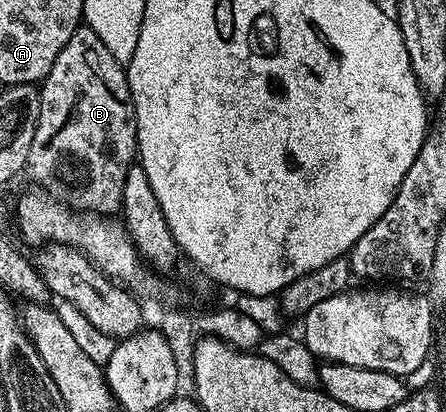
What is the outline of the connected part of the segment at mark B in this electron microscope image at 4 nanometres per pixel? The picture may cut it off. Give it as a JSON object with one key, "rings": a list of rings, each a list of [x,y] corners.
{"rings":[[[81,26],[73,34],[73,38],[69,38],[69,42],[65,42],[65,50],[61,50],[61,54],[57,54],[57,62],[53,62],[53,70],[49,70],[49,74],[41,81],[39,97],[41,98],[41,114],[37,122],[37,130],[33,134],[33,146],[29,146],[29,158],[25,169],[26,175],[31,175],[31,180],[35,183],[32,185],[48,192],[54,200],[66,204],[68,208],[74,208],[76,212],[94,212],[105,217],[118,213],[123,207],[125,174],[129,174],[132,164],[137,160],[135,107],[131,101],[131,91],[124,65],[118,64],[113,58],[113,54],[109,54],[109,50],[105,50],[105,42],[101,42],[101,38],[97,38],[97,34],[93,34],[91,28]]]}

